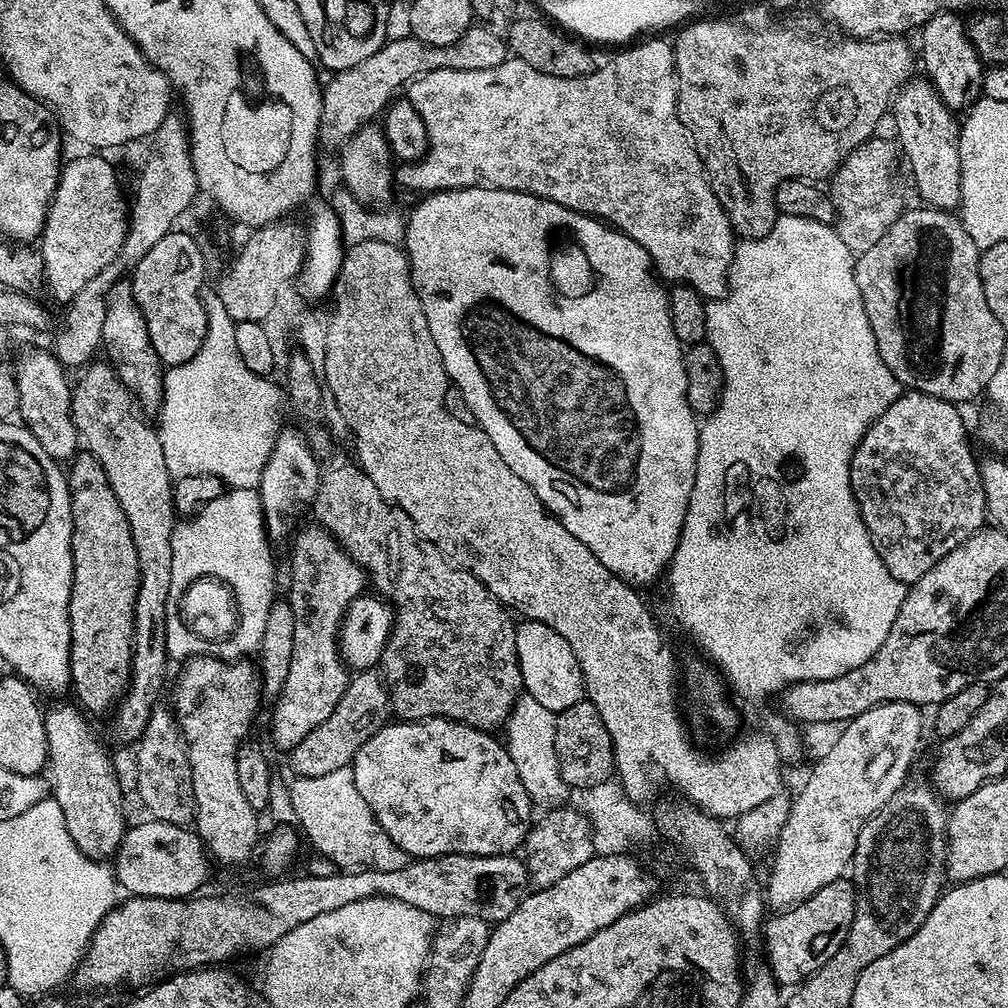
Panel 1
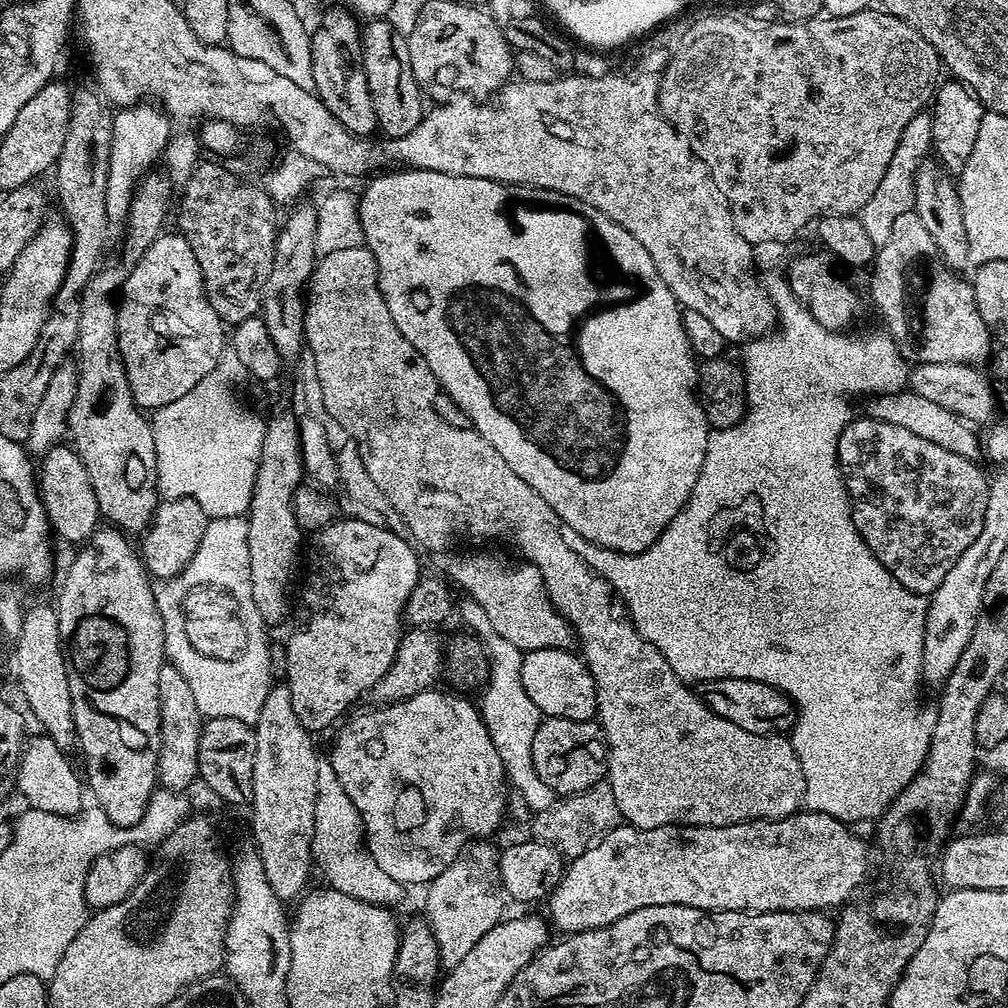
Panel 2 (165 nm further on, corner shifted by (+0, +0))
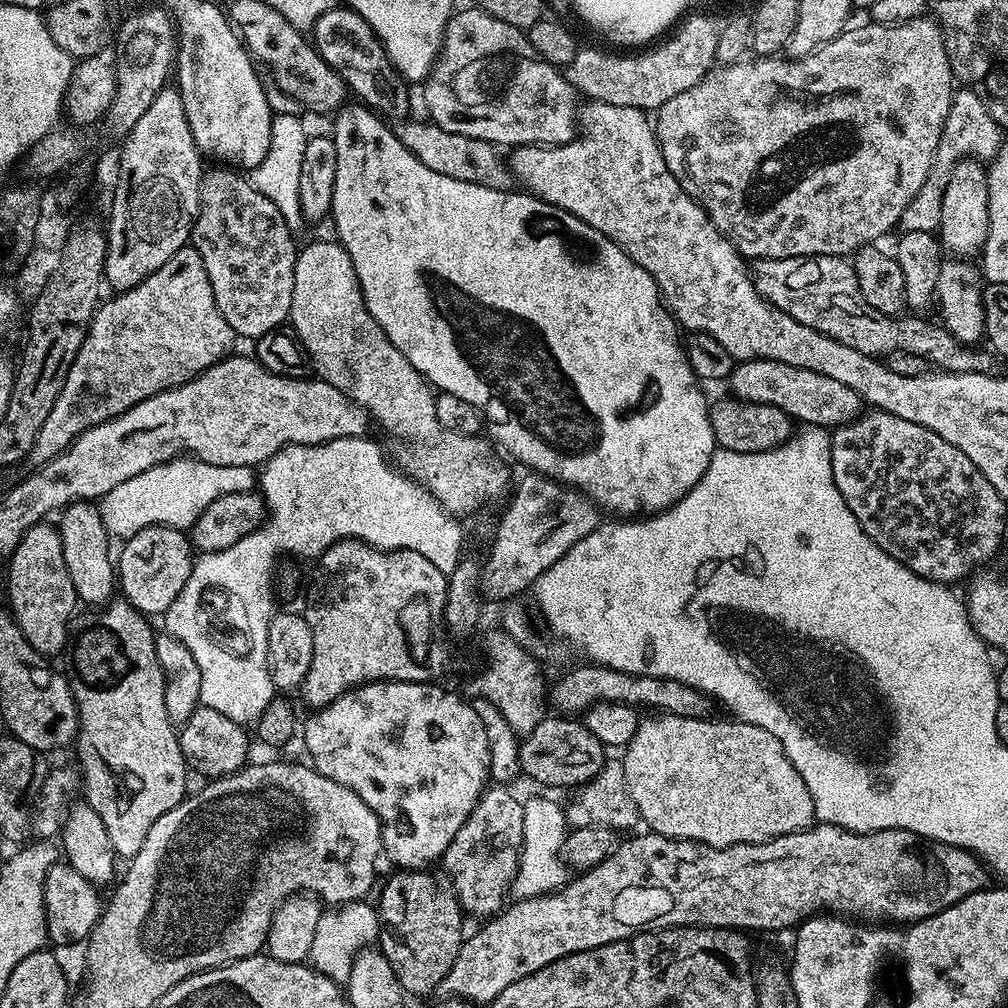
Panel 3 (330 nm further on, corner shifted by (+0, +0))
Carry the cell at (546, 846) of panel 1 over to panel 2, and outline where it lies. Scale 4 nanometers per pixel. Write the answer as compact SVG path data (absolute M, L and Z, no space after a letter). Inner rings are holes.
M601 782L584 792L575 792L573 796L558 798L546 810L535 813L532 828L535 839L557 848L565 858L580 856L597 840L601 840L612 828L621 823L618 802L614 802L614 790L611 784Z

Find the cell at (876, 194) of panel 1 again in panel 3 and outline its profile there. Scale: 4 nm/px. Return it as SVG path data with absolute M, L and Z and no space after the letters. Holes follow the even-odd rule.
M965 90L957 91L954 96L952 111L949 112L944 123L944 135L940 145L936 148L936 157L932 163L930 174L918 190L918 194L906 208L902 210L902 216L898 225L901 233L905 232L930 232L935 233L940 227L940 215L942 214L942 194L946 190L946 182L950 178L950 170L959 160L968 157L991 157L999 149L1002 143L1002 129L1000 123L986 110L986 101L977 92Z

